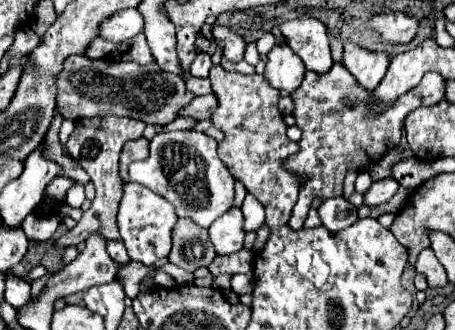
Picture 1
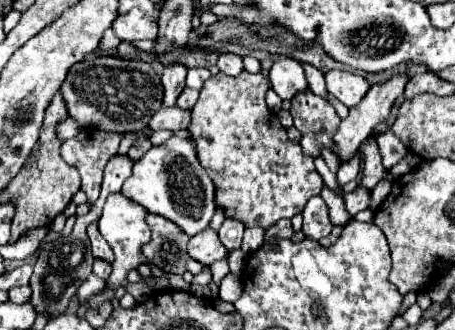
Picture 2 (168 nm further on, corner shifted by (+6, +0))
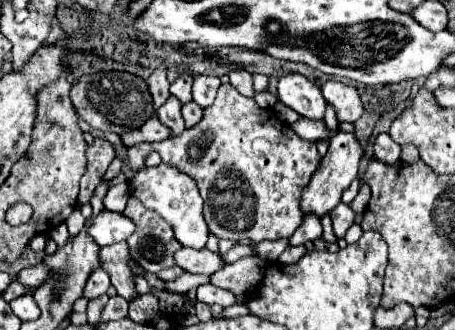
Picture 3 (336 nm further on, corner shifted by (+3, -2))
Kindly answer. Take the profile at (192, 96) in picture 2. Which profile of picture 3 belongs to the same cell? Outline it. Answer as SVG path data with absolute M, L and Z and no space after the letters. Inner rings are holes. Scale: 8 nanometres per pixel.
M189 101L183 105L183 119L185 119L185 127L193 127L195 123L201 121L201 115L203 115L203 109L195 103L195 101Z

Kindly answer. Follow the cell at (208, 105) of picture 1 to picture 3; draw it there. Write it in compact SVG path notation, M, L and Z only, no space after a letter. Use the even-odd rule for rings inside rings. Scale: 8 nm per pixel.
M153 115L153 117L151 117L145 125L141 125L139 129L121 135L121 139L123 139L123 143L125 143L127 147L137 145L137 143L143 143L143 141L147 141L147 143L163 141L163 139L167 139L167 137L171 137L171 131L169 131L169 127L161 125L161 121L157 119L157 115Z

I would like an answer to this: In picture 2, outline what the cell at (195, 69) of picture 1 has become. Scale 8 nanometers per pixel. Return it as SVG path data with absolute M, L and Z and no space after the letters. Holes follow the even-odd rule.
M188 69L188 77L186 77L186 87L190 89L202 89L204 81L210 79L210 71L208 69Z

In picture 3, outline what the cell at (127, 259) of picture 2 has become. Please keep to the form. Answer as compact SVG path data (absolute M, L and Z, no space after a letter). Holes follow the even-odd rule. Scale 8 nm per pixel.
M103 209L89 229L89 235L95 239L99 246L113 245L119 241L127 241L129 235L133 235L135 223L125 217L123 213L115 213L109 209Z

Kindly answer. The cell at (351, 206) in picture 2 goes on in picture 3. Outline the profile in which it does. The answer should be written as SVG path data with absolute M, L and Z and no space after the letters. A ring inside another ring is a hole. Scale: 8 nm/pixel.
M343 201L331 211L331 217L333 217L333 231L335 231L337 237L343 237L345 231L347 231L347 229L353 225L353 221L355 221L355 213L353 213L351 205L347 205L347 203L343 203Z

